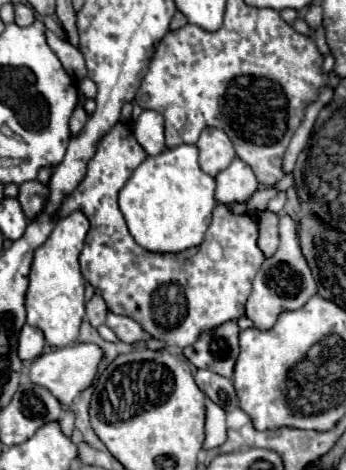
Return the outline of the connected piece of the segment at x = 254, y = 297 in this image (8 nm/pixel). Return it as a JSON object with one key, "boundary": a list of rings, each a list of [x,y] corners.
{"boundary":[[[289,215],[279,217],[279,249],[273,257],[267,257],[261,265],[261,271],[255,275],[253,291],[247,301],[247,317],[253,321],[253,325],[261,331],[267,331],[275,325],[279,313],[283,311],[295,311],[303,307],[315,293],[317,285],[311,275],[309,265],[305,263],[305,257],[301,255],[301,247],[297,243],[297,225]]]}

